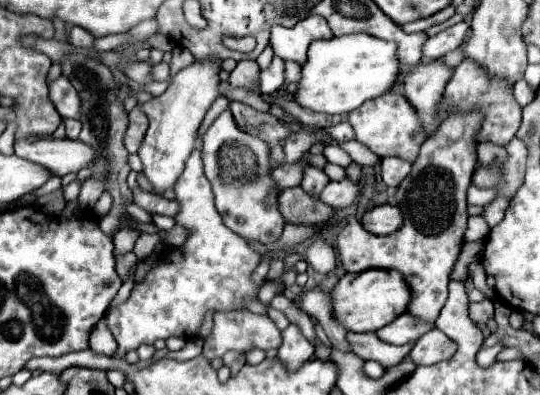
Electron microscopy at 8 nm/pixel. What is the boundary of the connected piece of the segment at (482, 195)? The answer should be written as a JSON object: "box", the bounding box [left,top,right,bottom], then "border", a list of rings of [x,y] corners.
{"box":[467,186,499,206],"border":[[[471,186],[469,194],[467,194],[467,202],[469,202],[469,206],[487,206],[497,196],[499,196],[497,188],[477,188],[477,186]]]}

